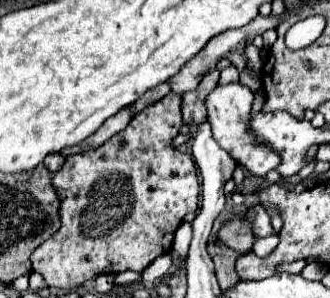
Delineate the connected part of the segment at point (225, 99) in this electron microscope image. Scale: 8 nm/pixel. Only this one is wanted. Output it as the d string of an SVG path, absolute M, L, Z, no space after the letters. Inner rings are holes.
M231 82L225 86L217 86L209 96L207 96L207 116L209 124L213 128L213 138L219 142L221 148L229 152L229 156L243 168L247 168L253 176L267 176L267 172L275 170L277 164L281 164L281 156L273 152L271 144L267 142L255 142L251 130L249 130L249 112L253 108L253 92L247 86L241 86L239 82Z

